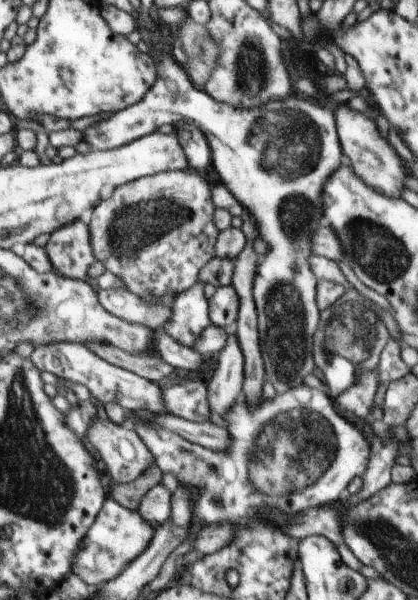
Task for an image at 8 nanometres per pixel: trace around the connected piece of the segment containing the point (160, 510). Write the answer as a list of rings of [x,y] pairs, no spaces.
[[[163,483],[155,485],[140,501],[140,515],[150,521],[154,530],[168,519],[171,512],[172,492]]]

